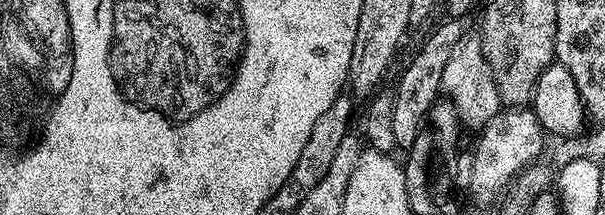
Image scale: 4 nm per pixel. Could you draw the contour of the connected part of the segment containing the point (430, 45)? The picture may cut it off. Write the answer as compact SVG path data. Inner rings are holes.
M444 19L444 22L425 39L420 50L408 61L408 66L400 73L396 81L396 89L392 93L394 103L394 143L396 149L411 149L414 139L418 139L420 130L425 128L428 113L441 96L442 71L446 71L446 63L450 60L458 39L466 35L465 22L460 19Z

